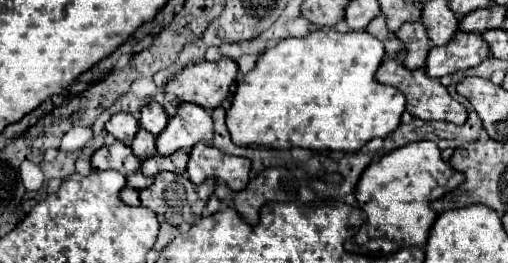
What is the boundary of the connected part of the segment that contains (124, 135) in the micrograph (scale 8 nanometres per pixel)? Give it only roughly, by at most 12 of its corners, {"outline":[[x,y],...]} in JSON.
{"outline":[[118,113],[106,123],[114,139],[132,143],[140,123],[130,113]]}

